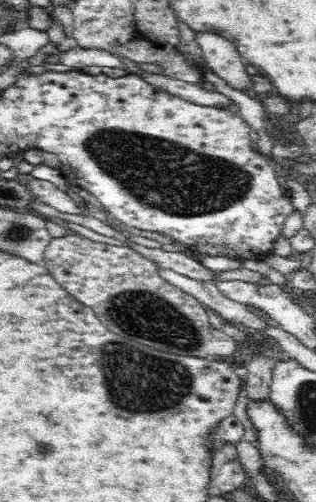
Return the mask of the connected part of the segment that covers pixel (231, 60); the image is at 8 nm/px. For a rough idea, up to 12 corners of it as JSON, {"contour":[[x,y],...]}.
{"contour":[[213,31],[194,40],[231,87],[251,88],[237,47]]}

